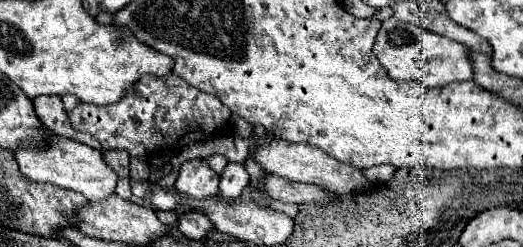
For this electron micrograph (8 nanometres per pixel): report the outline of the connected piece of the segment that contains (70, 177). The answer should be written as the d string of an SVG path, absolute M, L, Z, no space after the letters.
M54 135L50 137L50 143L44 151L40 149L28 149L28 151L16 151L16 159L20 165L20 171L32 179L32 181L50 181L52 185L58 185L62 189L72 189L82 193L86 199L94 199L94 201L104 201L110 195L114 195L114 189L118 185L118 173L106 163L102 151L92 149L84 143L66 139L66 137L58 137L54 139Z

